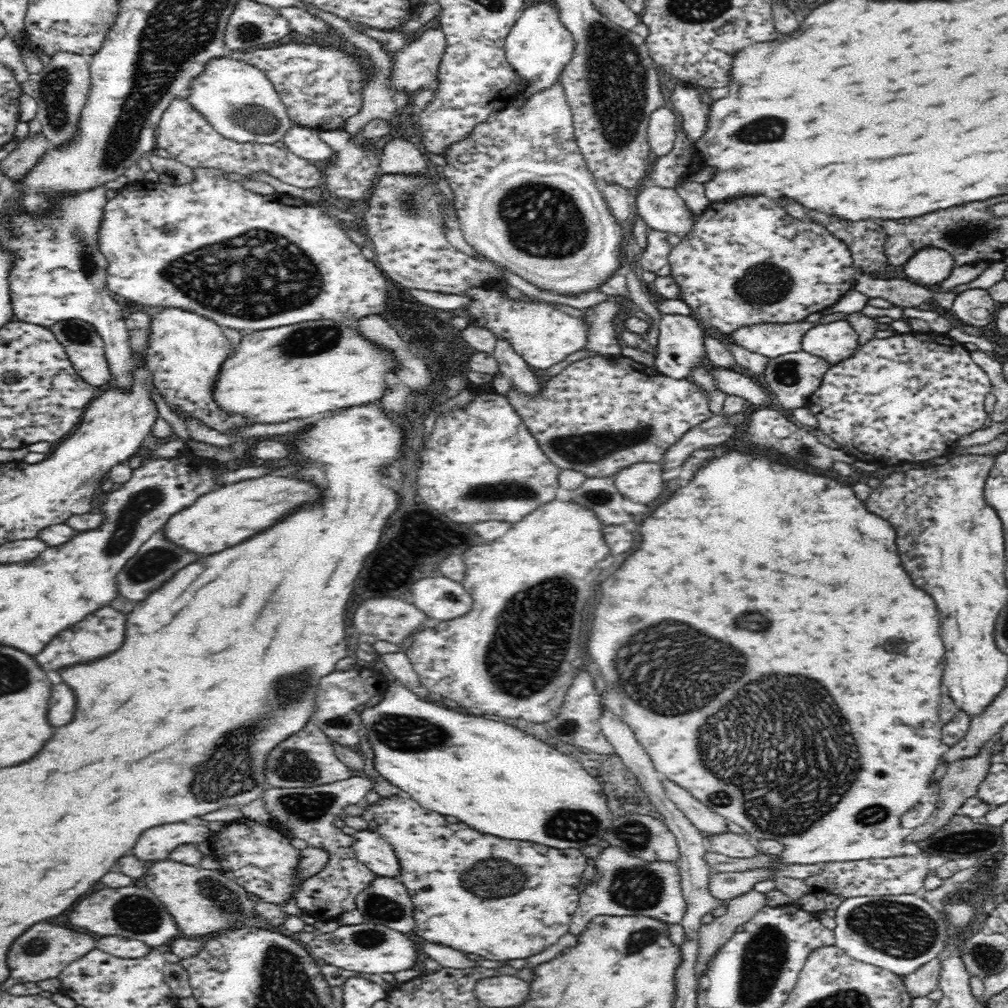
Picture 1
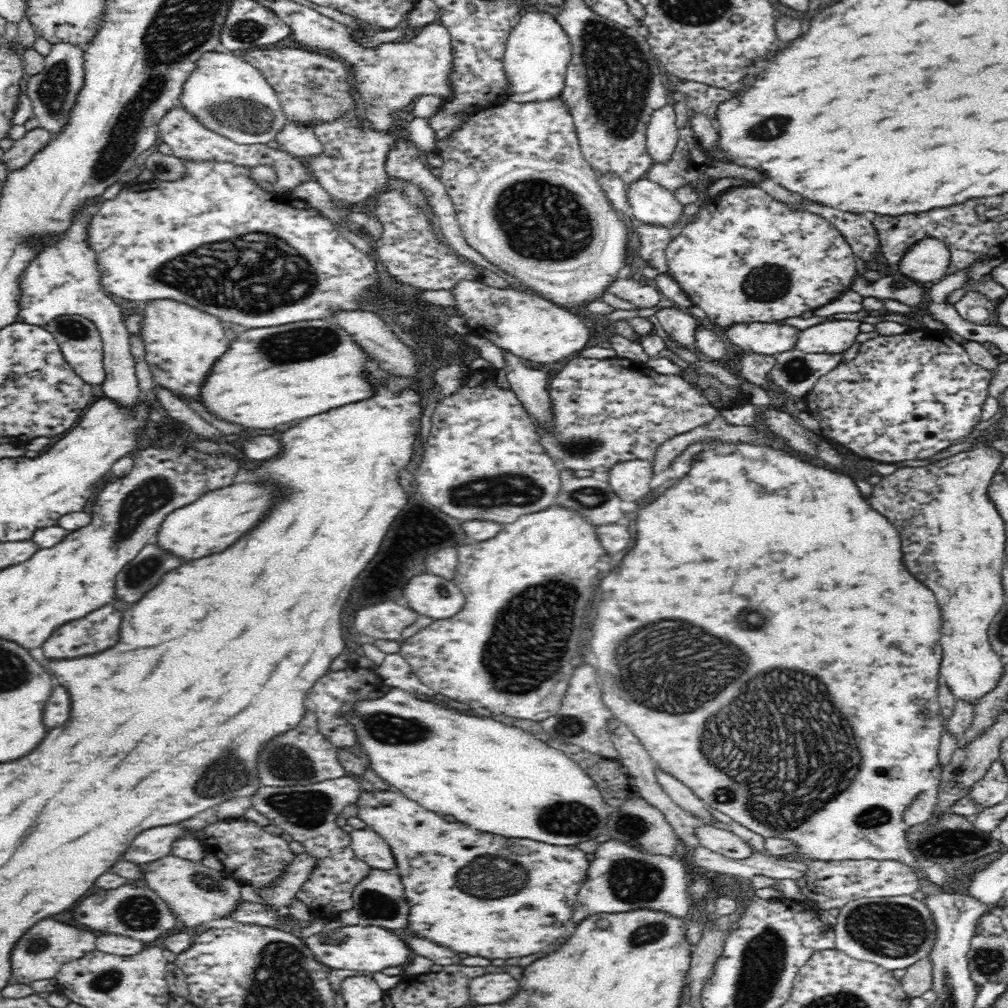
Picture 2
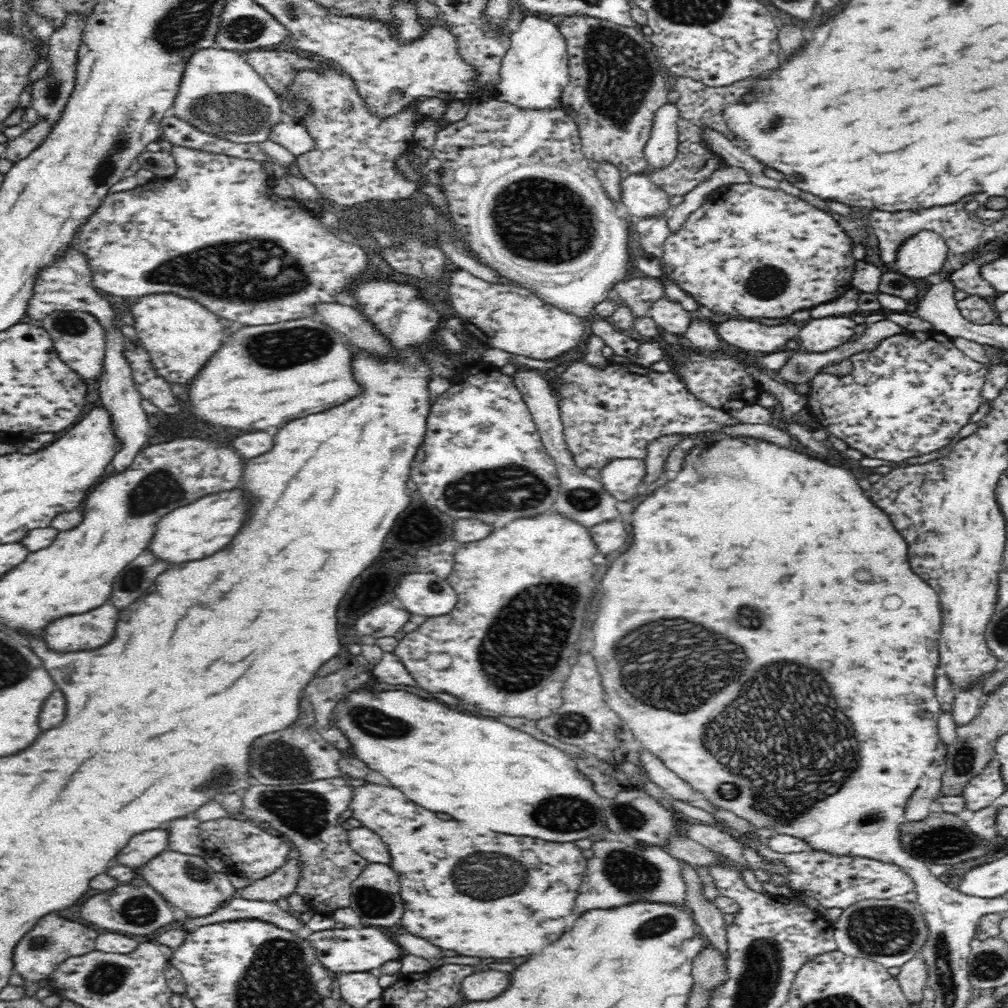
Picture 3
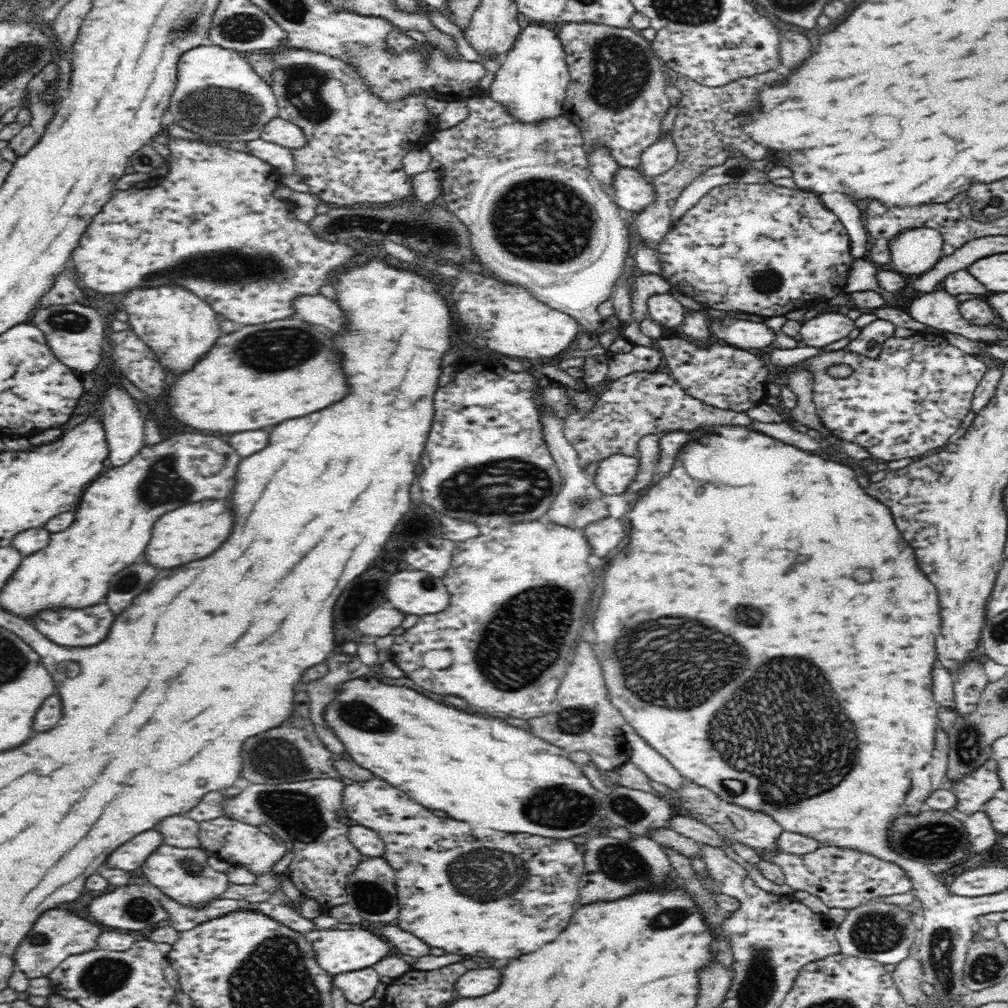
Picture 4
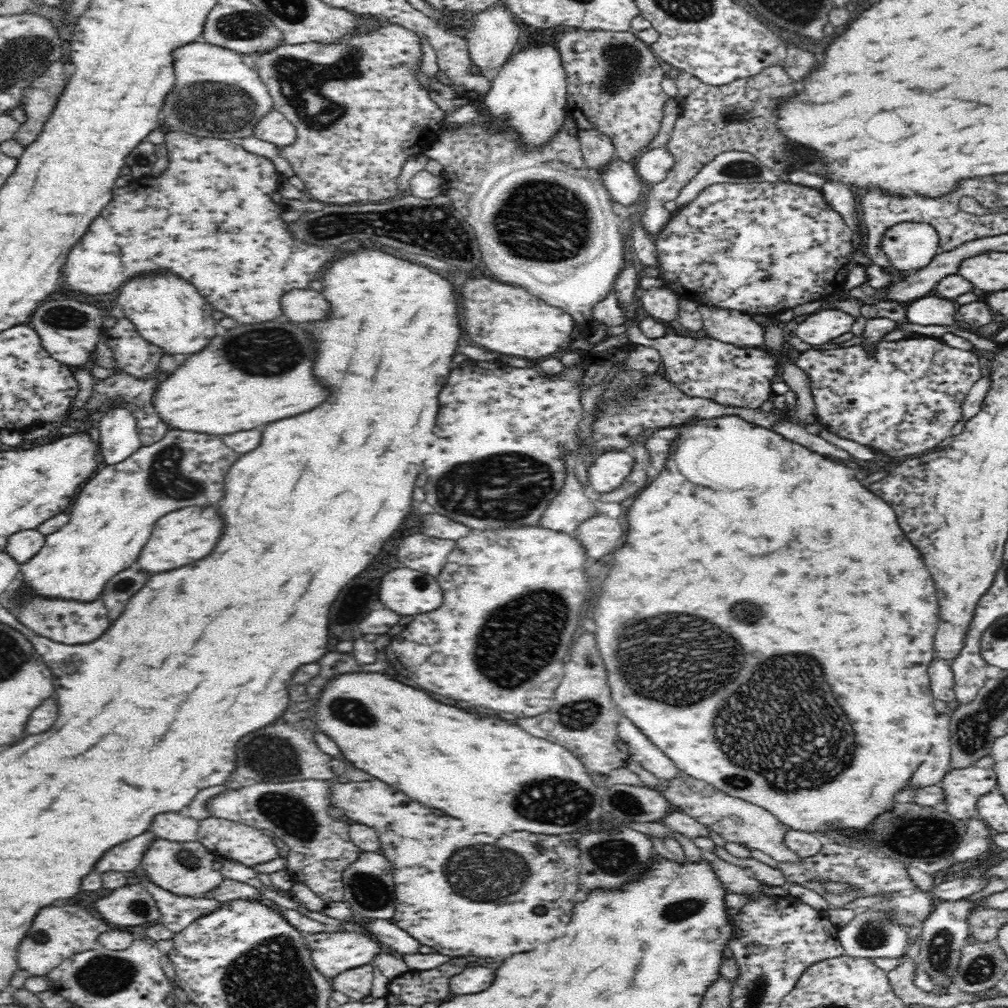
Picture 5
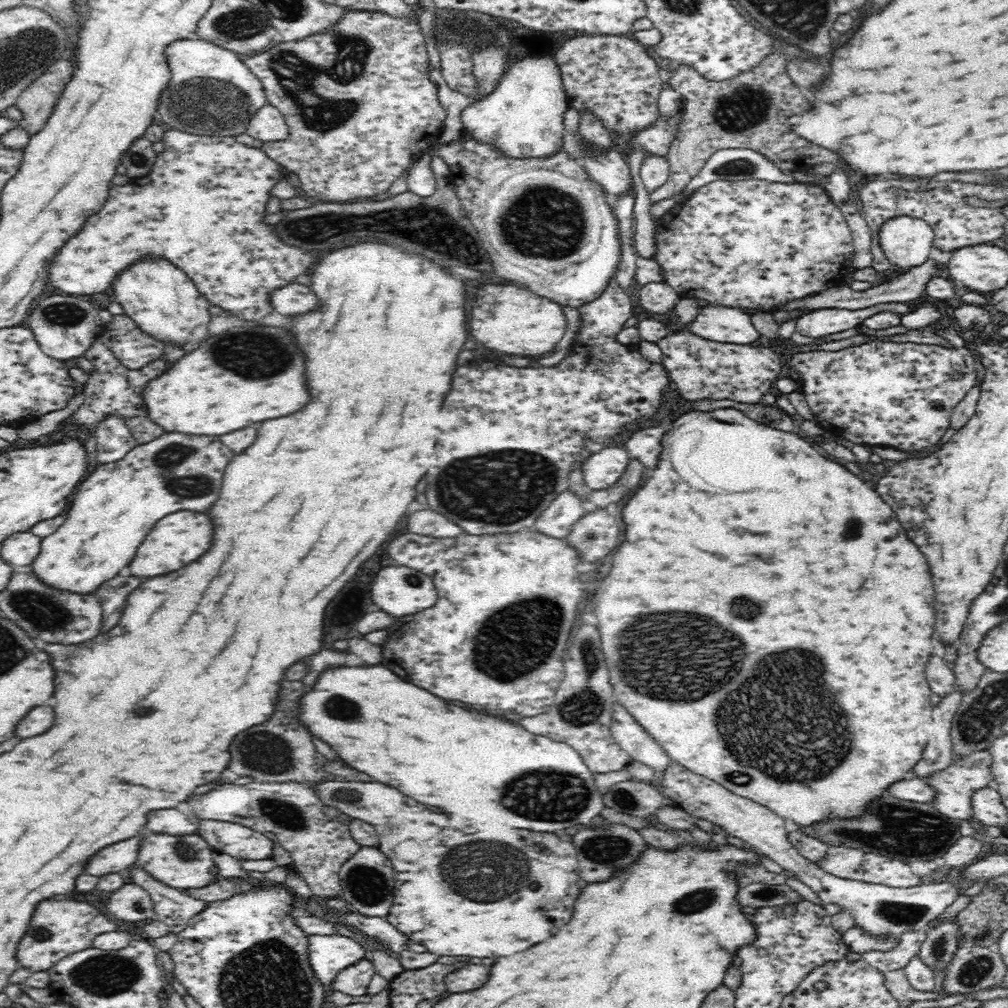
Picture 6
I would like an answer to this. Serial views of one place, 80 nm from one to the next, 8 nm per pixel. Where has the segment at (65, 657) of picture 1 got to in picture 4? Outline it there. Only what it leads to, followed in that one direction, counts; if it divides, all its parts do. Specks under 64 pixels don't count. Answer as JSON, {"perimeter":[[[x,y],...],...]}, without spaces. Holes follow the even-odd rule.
{"perimeter":[[[106,604],[90,606],[86,610],[46,610],[38,622],[32,622],[34,628],[42,630],[46,638],[60,646],[94,646],[100,640],[106,638],[110,624],[114,622],[114,616]]]}

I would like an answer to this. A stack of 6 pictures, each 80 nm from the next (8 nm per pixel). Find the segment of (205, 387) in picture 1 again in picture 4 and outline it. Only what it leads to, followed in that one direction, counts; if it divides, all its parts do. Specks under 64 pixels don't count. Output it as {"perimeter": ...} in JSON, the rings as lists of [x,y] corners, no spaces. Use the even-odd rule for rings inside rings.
{"perimeter":[[[168,284],[160,288],[133,289],[124,293],[120,301],[134,333],[150,346],[163,368],[169,368],[176,374],[190,370],[223,335],[216,319],[217,312],[203,298],[182,286]]]}

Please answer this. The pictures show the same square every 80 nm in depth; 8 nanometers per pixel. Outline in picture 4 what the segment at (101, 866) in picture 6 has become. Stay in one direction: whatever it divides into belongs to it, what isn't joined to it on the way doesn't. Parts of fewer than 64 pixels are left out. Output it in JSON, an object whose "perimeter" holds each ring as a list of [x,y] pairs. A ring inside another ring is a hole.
{"perimeter":[[[154,828],[152,830],[137,834],[122,844],[110,858],[106,860],[106,866],[125,871],[136,870],[144,864],[144,860],[156,850],[162,842],[162,835]]]}

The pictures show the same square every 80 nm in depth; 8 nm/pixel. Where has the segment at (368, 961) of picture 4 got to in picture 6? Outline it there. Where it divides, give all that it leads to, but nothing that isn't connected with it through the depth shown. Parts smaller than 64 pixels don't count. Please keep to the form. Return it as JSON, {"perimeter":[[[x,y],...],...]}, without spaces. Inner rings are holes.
{"perimeter":[[[340,934],[307,935],[308,957],[316,979],[331,989],[337,974],[350,964],[366,957],[366,950],[358,942]]]}

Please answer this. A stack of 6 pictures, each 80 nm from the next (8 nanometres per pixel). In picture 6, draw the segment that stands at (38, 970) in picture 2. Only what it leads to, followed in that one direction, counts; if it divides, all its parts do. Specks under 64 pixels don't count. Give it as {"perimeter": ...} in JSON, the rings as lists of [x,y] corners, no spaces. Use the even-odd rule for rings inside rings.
{"perimeter":[[[42,900],[32,916],[28,932],[22,942],[19,942],[17,959],[21,966],[31,972],[48,970],[62,958],[92,948],[92,942],[97,934],[118,931],[118,924],[111,921],[109,915],[102,913],[95,905],[86,901],[70,900]]]}

